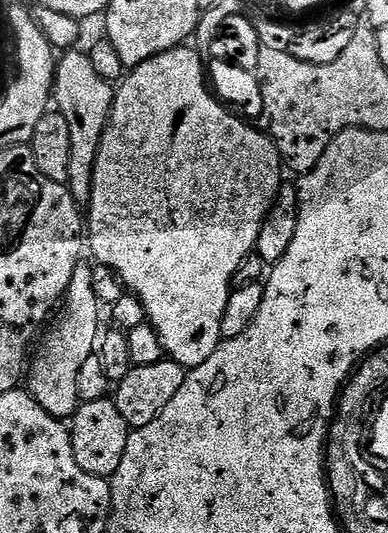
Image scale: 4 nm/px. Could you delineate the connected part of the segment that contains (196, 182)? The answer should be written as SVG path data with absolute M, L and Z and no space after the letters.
M187 45L177 46L175 50L170 52L162 52L158 56L154 56L150 60L143 62L141 66L131 67L130 73L119 83L116 90L116 99L112 105L112 111L110 112L110 120L108 121L108 127L106 132L102 136L102 144L98 148L98 160L94 164L94 180L92 181L92 191L90 192L90 200L86 204L86 246L92 254L96 257L95 261L99 265L110 268L120 278L120 283L125 288L127 293L132 294L142 304L144 309L144 317L147 325L153 326L158 332L158 340L162 340L162 346L164 348L165 355L171 361L176 362L179 366L185 368L191 368L202 364L206 360L210 360L210 356L220 347L222 341L220 333L222 332L222 315L226 312L226 304L230 300L234 289L234 283L237 281L236 273L240 270L240 265L249 257L253 257L256 241L258 240L258 232L262 228L262 224L266 220L266 216L270 212L270 208L274 204L274 200L278 196L280 187L282 185L282 179L280 179L280 166L282 170L282 159L280 154L276 150L276 145L272 142L271 137L263 129L255 130L255 125L249 124L244 118L237 116L227 105L224 104L210 89L209 83L206 81L206 62L195 49L189 48Z

